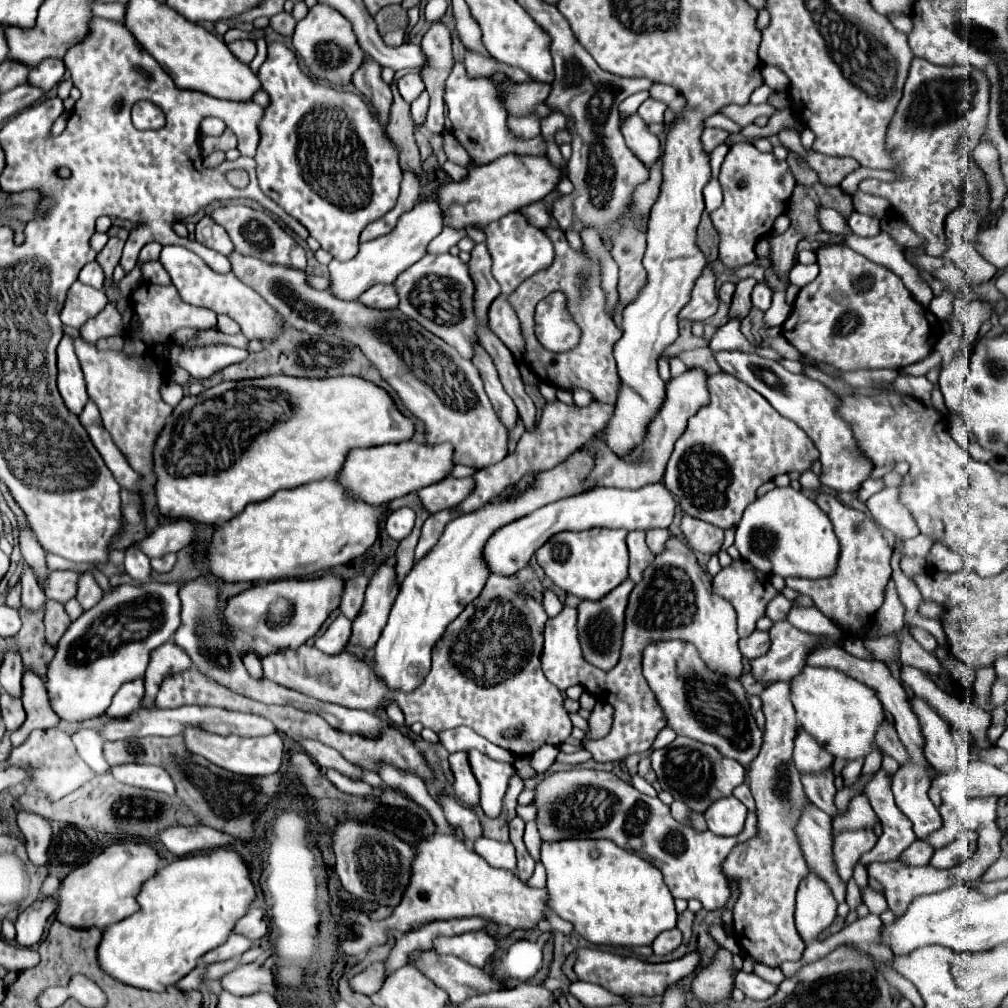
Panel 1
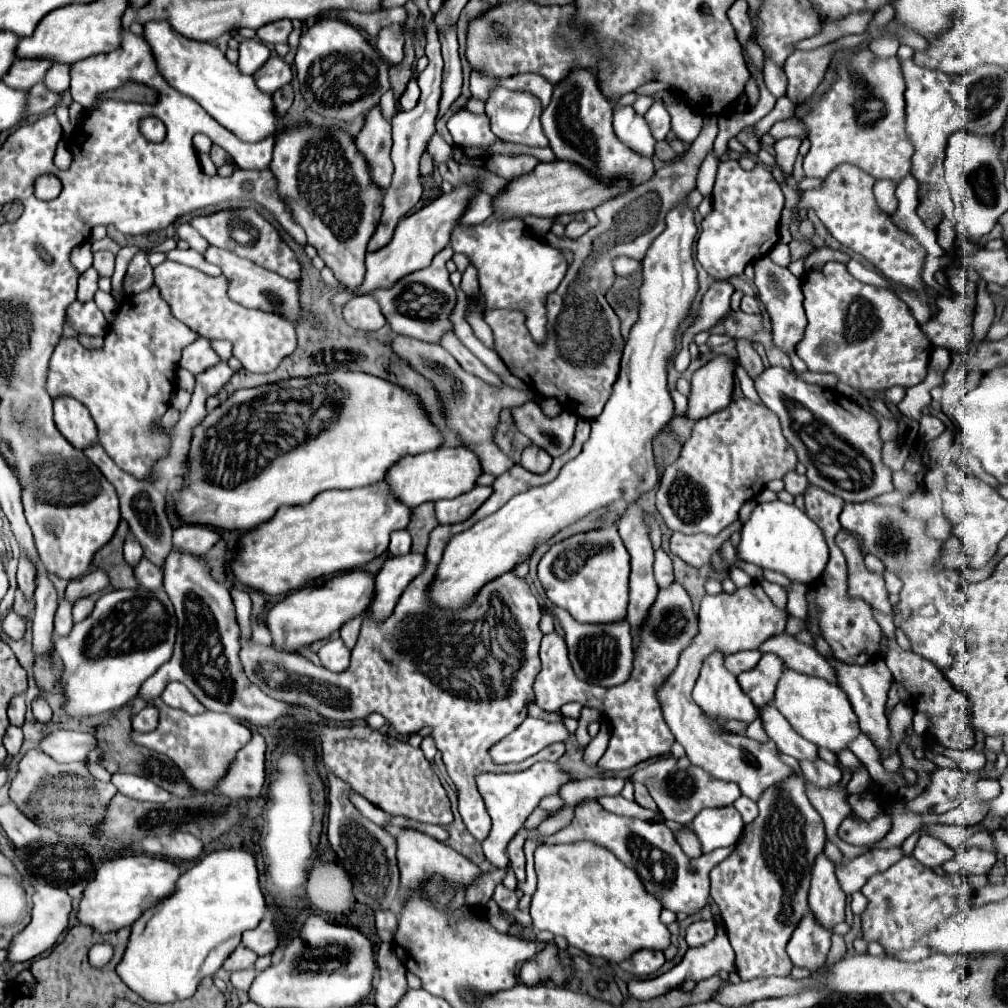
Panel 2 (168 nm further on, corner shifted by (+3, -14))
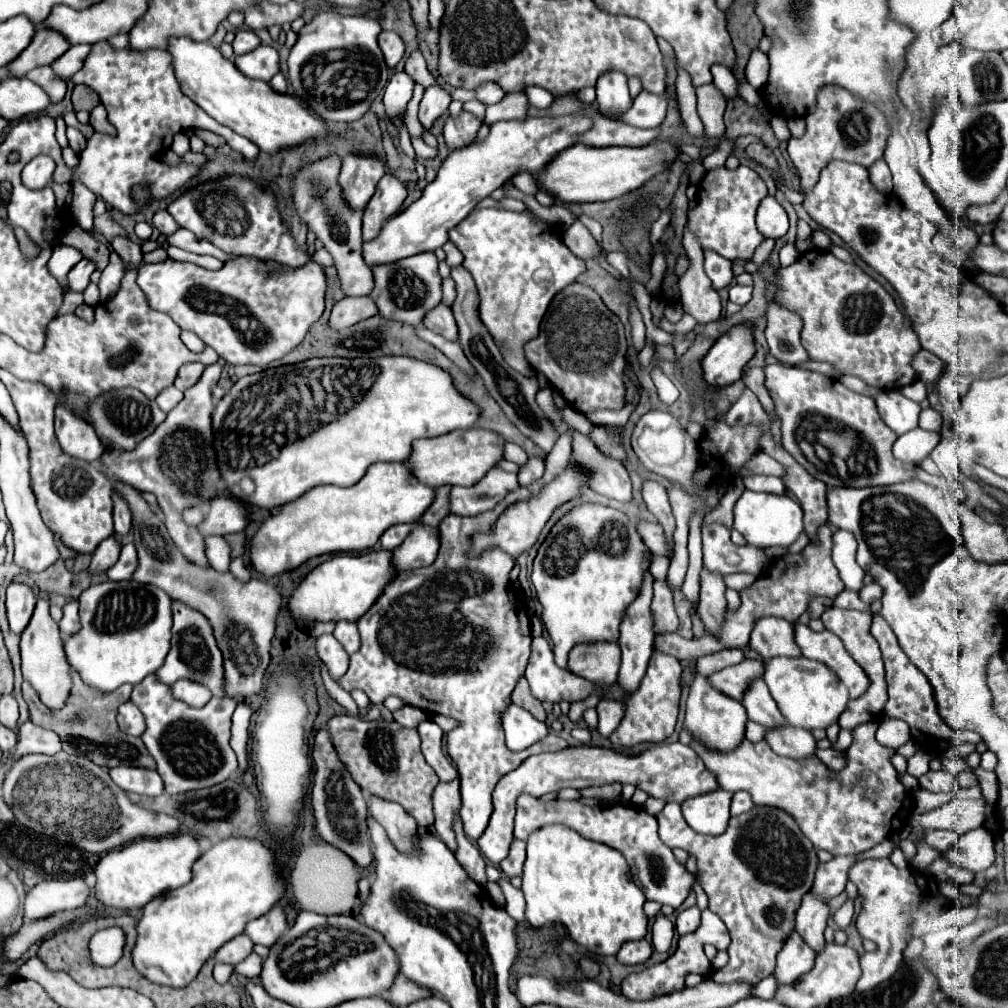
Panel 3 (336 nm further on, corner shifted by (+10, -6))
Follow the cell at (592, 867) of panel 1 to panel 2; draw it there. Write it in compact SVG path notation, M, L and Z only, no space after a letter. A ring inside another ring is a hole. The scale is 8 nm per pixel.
M591 842L555 846L541 844L535 850L535 872L537 890L533 894L529 912L537 930L549 930L555 936L563 936L569 946L575 946L589 956L601 956L609 962L623 962L643 948L665 950L671 944L671 934L667 926L659 920L659 914L663 910L661 902L645 890L637 872L627 868L607 848L595 846Z

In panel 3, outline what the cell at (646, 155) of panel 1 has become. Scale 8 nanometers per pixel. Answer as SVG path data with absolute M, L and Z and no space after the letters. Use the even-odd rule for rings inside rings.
M620 70L604 72L596 82L596 102L604 112L620 114L630 106L626 76Z

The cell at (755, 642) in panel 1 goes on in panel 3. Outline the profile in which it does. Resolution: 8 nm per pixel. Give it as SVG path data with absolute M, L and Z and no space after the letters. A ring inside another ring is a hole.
M730 648L730 650L716 652L716 654L708 654L708 656L698 658L696 674L708 678L710 674L714 674L718 670L724 670L728 666L734 666L736 662L742 662L742 660L744 660L744 652L740 648Z

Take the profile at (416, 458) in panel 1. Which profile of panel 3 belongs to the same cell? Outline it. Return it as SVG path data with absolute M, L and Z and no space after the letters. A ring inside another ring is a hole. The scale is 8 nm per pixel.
M482 428L452 430L452 432L436 436L436 438L416 440L414 452L406 462L412 466L416 478L424 480L432 488L438 488L444 484L472 486L480 478L484 478L484 474L490 468L498 466L498 462L502 460L502 454L504 454L504 444L506 444L506 440L492 430L482 430Z

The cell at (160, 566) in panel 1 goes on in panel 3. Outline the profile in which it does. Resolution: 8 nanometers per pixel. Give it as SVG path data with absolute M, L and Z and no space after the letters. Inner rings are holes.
M124 544L118 562L110 570L106 570L106 576L114 582L128 580L128 578L132 578L132 572L136 570L136 562L138 562L138 558L136 558L134 544Z

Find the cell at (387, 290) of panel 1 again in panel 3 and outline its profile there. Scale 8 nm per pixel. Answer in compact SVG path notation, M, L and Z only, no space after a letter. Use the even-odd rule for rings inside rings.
M346 296L340 302L334 304L332 314L330 314L330 328L342 330L348 326L354 326L366 318L372 318L378 314L376 304L370 298L356 298L356 296Z

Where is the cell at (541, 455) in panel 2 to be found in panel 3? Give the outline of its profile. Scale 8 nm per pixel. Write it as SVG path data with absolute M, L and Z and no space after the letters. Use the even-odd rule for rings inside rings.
M532 456L518 472L518 480L522 486L528 486L532 484L534 480L538 480L540 476L544 474L544 460L538 458L538 456Z

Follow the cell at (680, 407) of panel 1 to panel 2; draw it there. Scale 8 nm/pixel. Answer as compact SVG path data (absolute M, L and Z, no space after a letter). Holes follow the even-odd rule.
M715 356L699 368L691 378L689 404L683 416L699 420L727 408L733 392L733 370L735 362L727 356Z

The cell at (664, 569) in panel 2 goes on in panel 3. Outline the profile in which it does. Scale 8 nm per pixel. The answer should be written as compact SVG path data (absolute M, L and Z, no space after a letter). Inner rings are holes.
M654 582L654 600L652 600L652 620L654 634L668 634L678 630L678 616L672 602L672 592L666 582Z

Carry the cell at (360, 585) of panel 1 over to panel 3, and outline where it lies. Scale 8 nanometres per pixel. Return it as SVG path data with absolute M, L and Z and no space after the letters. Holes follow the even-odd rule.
M344 620L338 622L336 630L334 630L334 636L344 646L344 650L348 654L358 652L358 648L360 648L360 634L358 634L358 628L356 628L354 622L344 622Z

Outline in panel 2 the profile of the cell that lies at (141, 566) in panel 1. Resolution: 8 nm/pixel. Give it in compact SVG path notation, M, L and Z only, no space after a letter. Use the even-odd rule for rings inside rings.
M129 534L129 536L127 536L123 552L125 552L125 560L127 560L127 564L129 564L131 568L135 568L135 566L139 564L139 560L143 558L143 550L141 550L139 542L133 538L133 534Z

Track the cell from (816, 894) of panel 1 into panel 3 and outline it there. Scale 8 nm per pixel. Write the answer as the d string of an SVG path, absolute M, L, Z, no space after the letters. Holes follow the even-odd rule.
M794 932L788 938L788 942L784 942L782 950L778 952L776 970L774 970L778 988L784 984L792 984L802 974L810 972L814 966L814 958L816 958L816 954L812 954L812 950L808 950L808 946L804 946L804 940Z

